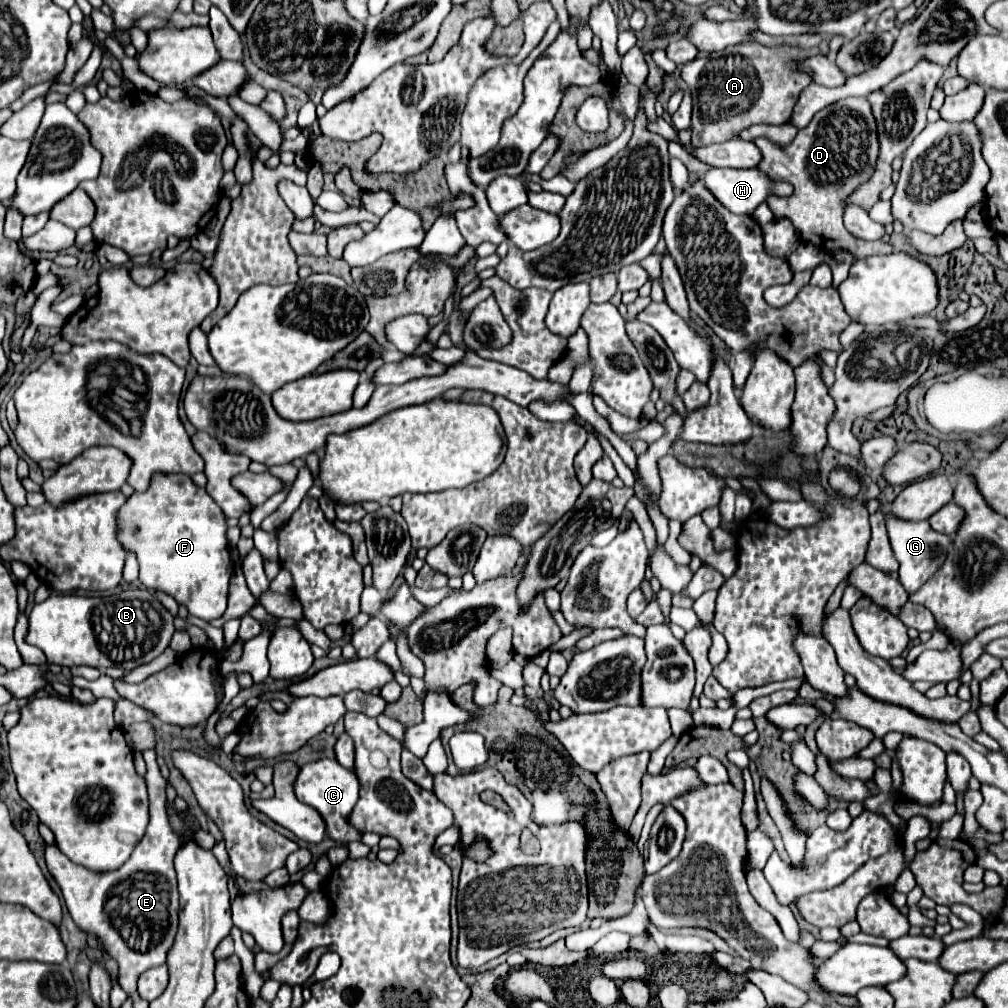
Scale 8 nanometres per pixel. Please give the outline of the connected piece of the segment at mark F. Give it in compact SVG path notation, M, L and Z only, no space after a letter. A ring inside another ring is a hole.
M159 474L153 476L147 492L135 492L119 510L119 540L125 550L133 550L139 560L139 580L151 590L171 594L179 604L185 604L189 614L205 622L221 618L227 610L227 592L231 578L231 556L227 542L227 524L221 508L207 496L205 488L191 482L189 476Z

